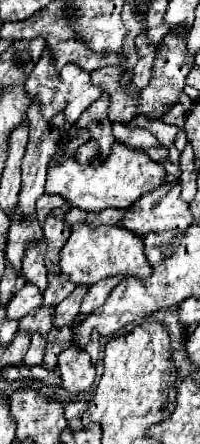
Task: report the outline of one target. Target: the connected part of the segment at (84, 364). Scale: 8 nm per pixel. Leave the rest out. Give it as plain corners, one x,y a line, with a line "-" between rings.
75,346
59,354
59,372
63,388
71,394
81,394
91,390
95,380
95,368
91,366
89,354
85,350
75,350

